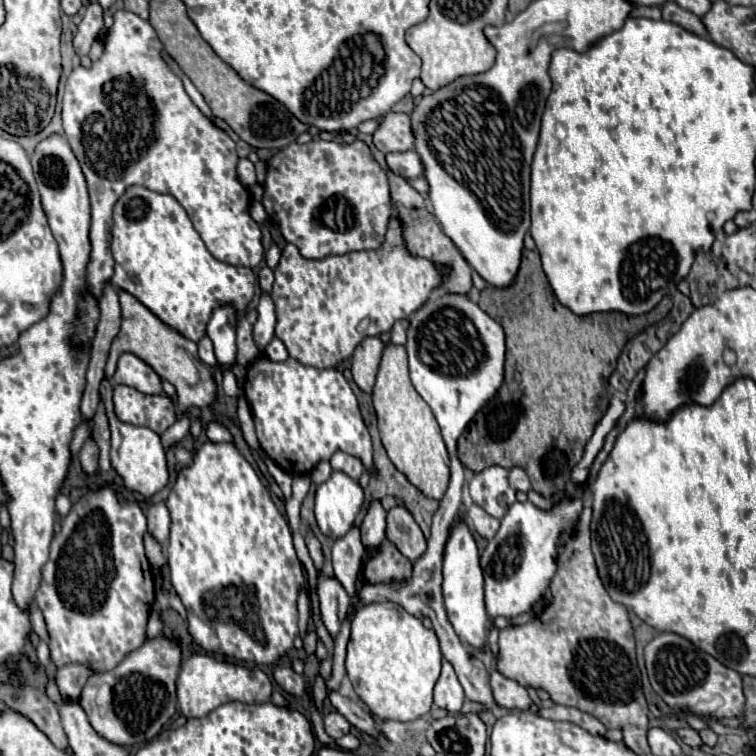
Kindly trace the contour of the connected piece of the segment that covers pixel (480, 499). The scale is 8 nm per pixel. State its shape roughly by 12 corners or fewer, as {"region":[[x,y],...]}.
{"region":[[492,465],[476,473],[472,501],[500,519],[516,501],[508,471]]}

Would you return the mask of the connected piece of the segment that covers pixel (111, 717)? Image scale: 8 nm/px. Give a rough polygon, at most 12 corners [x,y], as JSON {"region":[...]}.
{"region":[[154,637],[78,703],[102,739],[152,741],[176,713],[180,647]]}

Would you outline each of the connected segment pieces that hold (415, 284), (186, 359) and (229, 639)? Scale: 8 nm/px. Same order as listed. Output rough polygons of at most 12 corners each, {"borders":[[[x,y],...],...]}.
{"borders":[[[376,251],[274,269],[276,337],[336,367],[418,311],[446,267]],[[118,291],[122,327],[110,379],[134,353],[178,393],[178,405],[216,399],[212,368],[196,343],[164,327],[134,295]],[[232,443],[166,499],[170,581],[214,655],[292,649],[292,533]]]}

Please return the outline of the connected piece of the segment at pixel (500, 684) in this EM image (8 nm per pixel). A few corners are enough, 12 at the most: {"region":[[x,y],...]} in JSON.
{"region":[[490,673],[490,687],[500,707],[530,709],[526,687]]}

